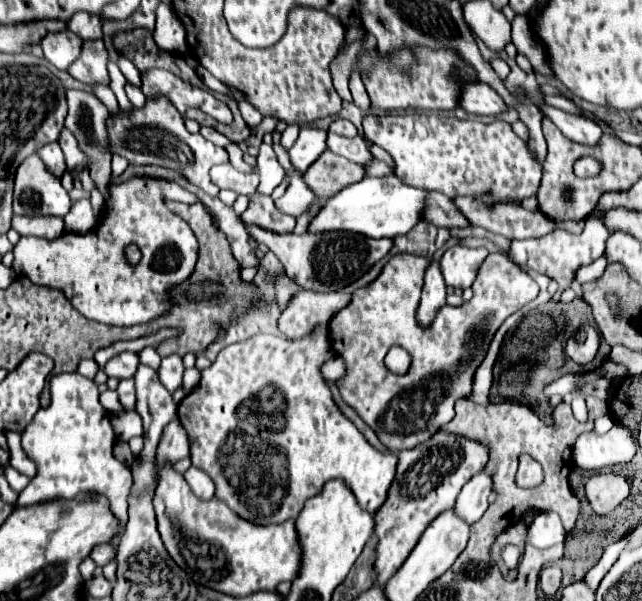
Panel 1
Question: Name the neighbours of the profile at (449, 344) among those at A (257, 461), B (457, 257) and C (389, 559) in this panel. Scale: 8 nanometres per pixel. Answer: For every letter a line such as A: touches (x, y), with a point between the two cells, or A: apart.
A: touches (329, 341)
B: touches (477, 270)
C: touches (420, 443)

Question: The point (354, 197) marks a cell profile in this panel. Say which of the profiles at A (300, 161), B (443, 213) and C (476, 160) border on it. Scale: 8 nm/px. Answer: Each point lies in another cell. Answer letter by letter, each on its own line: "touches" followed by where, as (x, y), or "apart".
A: apart
B: touches (427, 208)
C: touches (411, 185)

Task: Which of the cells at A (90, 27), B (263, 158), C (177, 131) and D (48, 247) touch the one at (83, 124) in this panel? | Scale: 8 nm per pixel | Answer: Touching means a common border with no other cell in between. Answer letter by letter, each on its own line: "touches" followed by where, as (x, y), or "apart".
A: apart
B: apart
C: touches (106, 135)
D: touches (109, 191)

